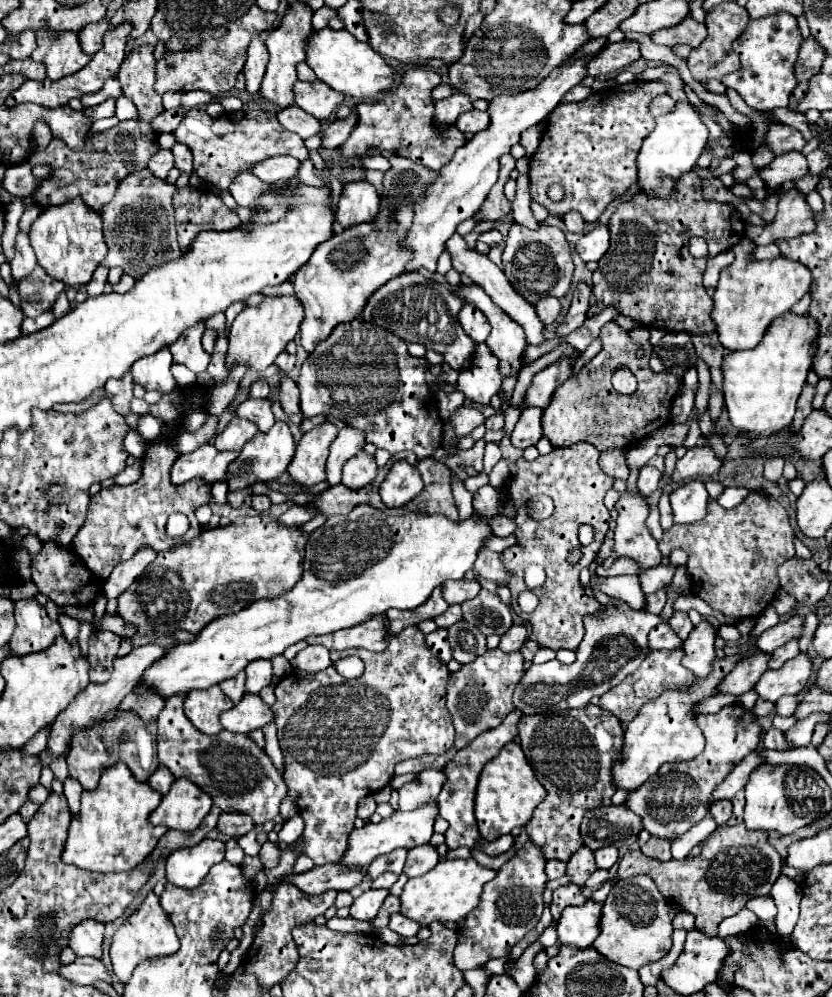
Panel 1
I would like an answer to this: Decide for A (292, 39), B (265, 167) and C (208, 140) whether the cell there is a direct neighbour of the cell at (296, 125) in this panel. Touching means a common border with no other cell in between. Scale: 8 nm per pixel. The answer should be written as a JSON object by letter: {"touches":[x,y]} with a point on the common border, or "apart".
{"A":{"touches":[285,106]},"B":"apart","C":{"touches":[286,128]}}

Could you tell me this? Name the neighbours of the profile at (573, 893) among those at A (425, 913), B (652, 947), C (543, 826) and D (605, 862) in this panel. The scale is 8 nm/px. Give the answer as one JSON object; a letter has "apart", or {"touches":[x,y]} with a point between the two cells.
{"A":"apart","B":"apart","C":"apart","D":"apart"}

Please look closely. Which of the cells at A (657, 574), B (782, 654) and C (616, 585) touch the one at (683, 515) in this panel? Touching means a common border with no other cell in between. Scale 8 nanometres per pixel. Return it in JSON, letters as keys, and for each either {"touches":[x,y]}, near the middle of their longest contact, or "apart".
{"A":"apart","B":"apart","C":"apart"}

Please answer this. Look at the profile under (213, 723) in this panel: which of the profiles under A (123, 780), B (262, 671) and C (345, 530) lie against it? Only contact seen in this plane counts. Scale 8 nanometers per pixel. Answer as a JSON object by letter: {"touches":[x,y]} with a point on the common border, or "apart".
{"A":"apart","B":"apart","C":{"touches":[203,688]}}

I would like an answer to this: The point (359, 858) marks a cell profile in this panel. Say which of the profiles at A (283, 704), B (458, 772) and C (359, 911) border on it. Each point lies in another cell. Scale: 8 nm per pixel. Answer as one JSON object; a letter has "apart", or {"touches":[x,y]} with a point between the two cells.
{"A":{"touches":[347,844]},"B":{"touches":[437,807]},"C":"apart"}

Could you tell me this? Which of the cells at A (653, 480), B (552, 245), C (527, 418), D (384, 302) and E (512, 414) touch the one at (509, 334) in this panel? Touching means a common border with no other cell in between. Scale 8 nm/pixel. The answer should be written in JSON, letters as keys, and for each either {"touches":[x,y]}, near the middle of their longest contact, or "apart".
{"A":"apart","B":"apart","C":"apart","D":{"touches":[459,296]},"E":"apart"}

